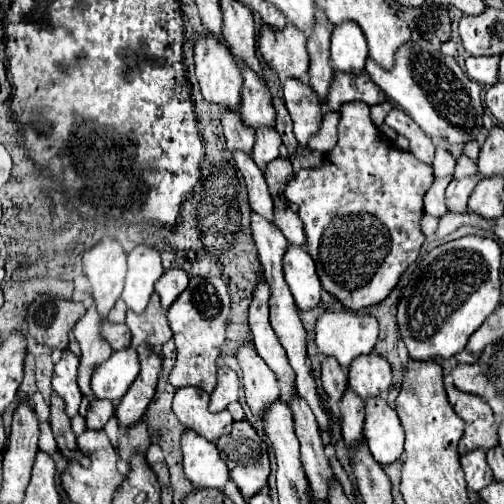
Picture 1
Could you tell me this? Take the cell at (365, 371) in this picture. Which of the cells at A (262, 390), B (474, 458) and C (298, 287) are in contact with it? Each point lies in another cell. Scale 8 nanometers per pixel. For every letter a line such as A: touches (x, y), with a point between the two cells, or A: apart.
A: apart
B: apart
C: apart

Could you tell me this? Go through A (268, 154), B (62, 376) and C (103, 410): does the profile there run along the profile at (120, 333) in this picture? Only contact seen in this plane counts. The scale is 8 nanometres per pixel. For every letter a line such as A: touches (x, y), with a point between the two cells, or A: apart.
A: apart
B: apart
C: apart

